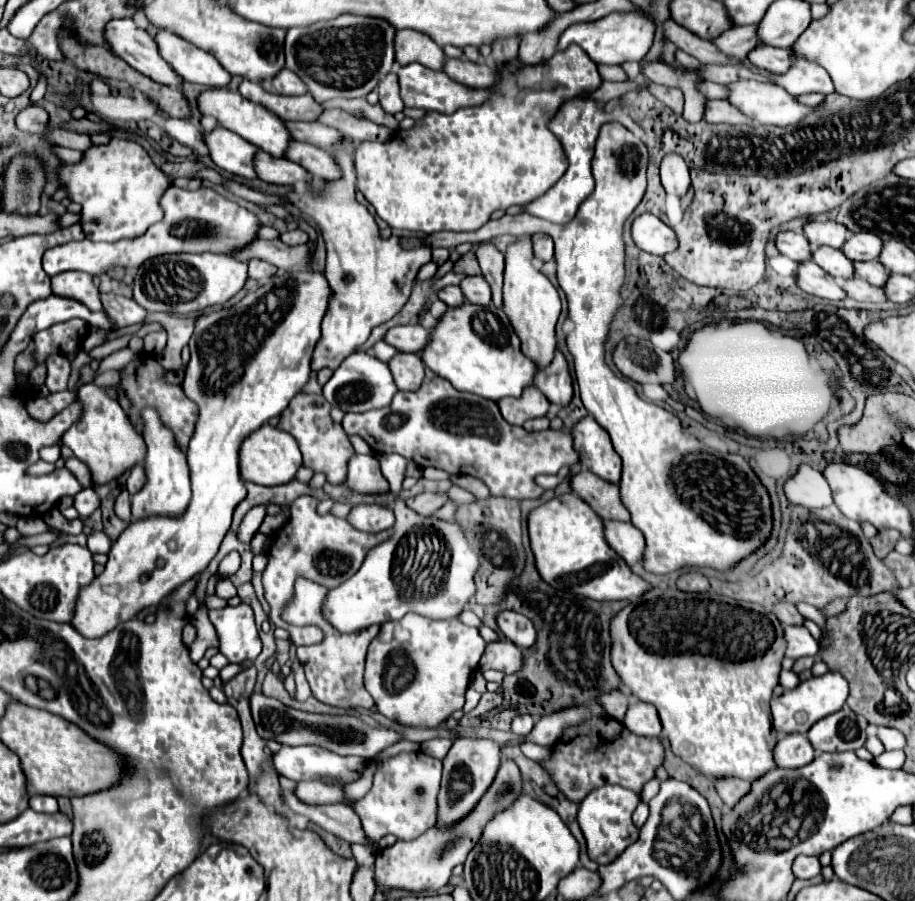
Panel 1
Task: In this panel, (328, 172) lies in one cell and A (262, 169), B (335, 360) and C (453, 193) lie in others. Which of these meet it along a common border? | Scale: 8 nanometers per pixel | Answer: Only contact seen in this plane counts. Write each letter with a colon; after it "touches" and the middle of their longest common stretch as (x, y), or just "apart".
A: touches (300, 166)
B: touches (337, 165)
C: apart

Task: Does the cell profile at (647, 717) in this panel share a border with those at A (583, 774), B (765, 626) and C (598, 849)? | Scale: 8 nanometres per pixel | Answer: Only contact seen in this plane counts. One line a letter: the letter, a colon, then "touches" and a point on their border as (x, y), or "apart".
A: touches (638, 734)
B: touches (655, 709)
C: apart

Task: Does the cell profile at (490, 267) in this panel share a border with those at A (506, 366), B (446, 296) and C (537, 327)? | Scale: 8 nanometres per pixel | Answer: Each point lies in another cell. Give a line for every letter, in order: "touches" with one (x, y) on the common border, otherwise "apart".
A: touches (495, 306)
B: apart
C: touches (502, 280)

